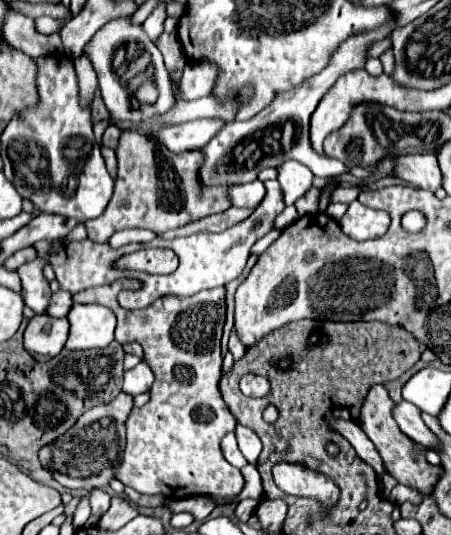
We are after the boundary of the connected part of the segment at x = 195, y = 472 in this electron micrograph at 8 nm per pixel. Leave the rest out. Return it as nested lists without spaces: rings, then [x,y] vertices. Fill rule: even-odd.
[[[113,285],[91,287],[73,295],[75,303],[99,303],[109,307],[117,315],[114,332],[115,340],[121,345],[137,341],[145,351],[145,363],[155,373],[155,383],[151,387],[151,399],[143,407],[133,407],[125,423],[127,427],[127,447],[123,451],[123,463],[117,469],[117,479],[139,493],[167,496],[167,487],[177,494],[210,495],[223,498],[236,496],[245,485],[239,469],[229,465],[221,453],[221,439],[237,427],[235,417],[229,413],[221,391],[221,335],[225,325],[225,287],[195,293],[191,297],[161,297],[145,309],[121,309],[117,301],[117,289]]]

